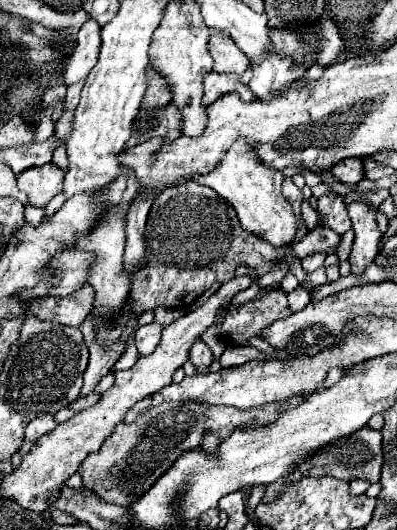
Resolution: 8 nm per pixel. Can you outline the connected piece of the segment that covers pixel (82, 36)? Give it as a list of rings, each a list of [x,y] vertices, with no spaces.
[[[89,19],[79,29],[79,33],[77,33],[79,43],[75,45],[73,55],[65,63],[63,79],[67,85],[77,83],[79,79],[85,79],[89,75],[91,67],[95,67],[97,57],[99,57],[99,47],[101,47],[99,31],[101,31],[101,25],[95,19]]]

